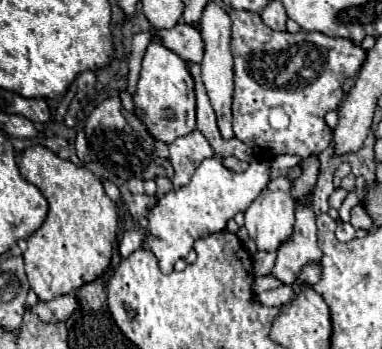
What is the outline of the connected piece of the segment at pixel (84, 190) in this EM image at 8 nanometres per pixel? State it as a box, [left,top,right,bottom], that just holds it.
[19,145,117,301]

